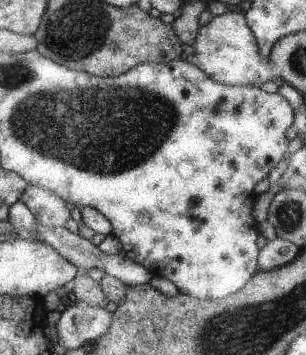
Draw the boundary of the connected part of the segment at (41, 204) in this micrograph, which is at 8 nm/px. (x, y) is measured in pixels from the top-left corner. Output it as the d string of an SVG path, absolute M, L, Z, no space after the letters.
M29 185L21 200L29 206L31 212L35 213L41 225L64 227L71 220L69 204L63 200L62 196L47 190L47 188Z

